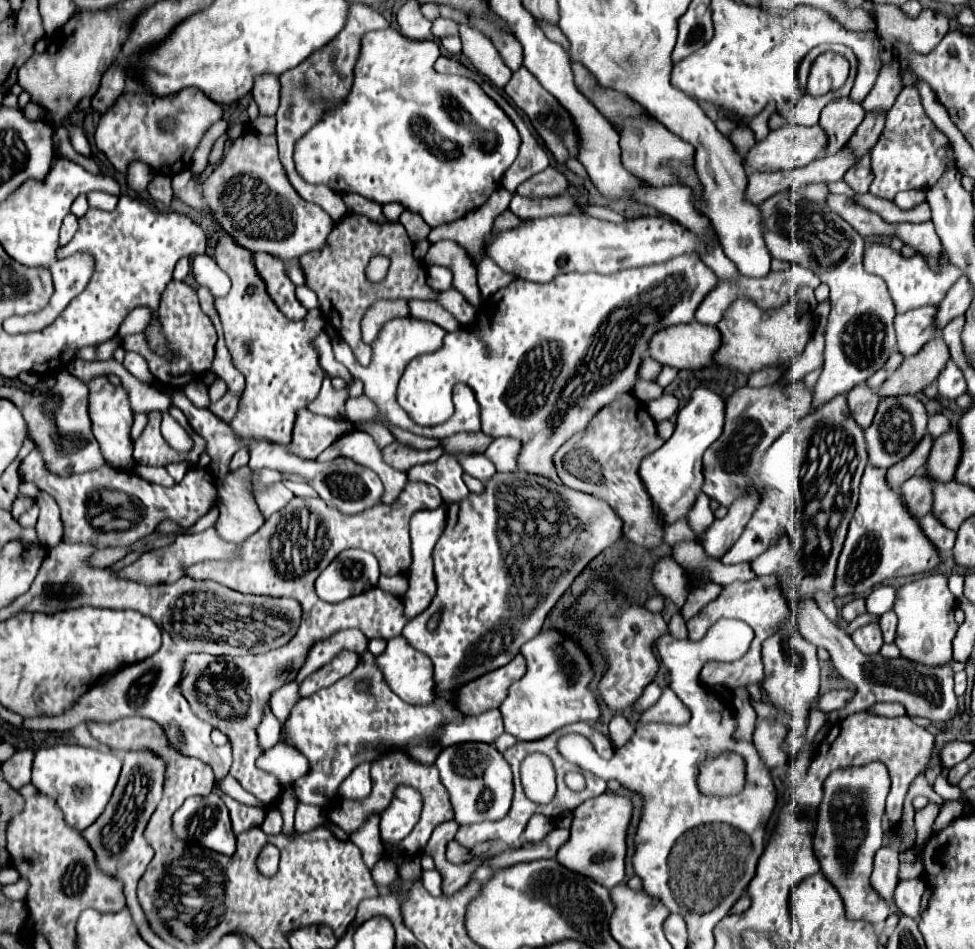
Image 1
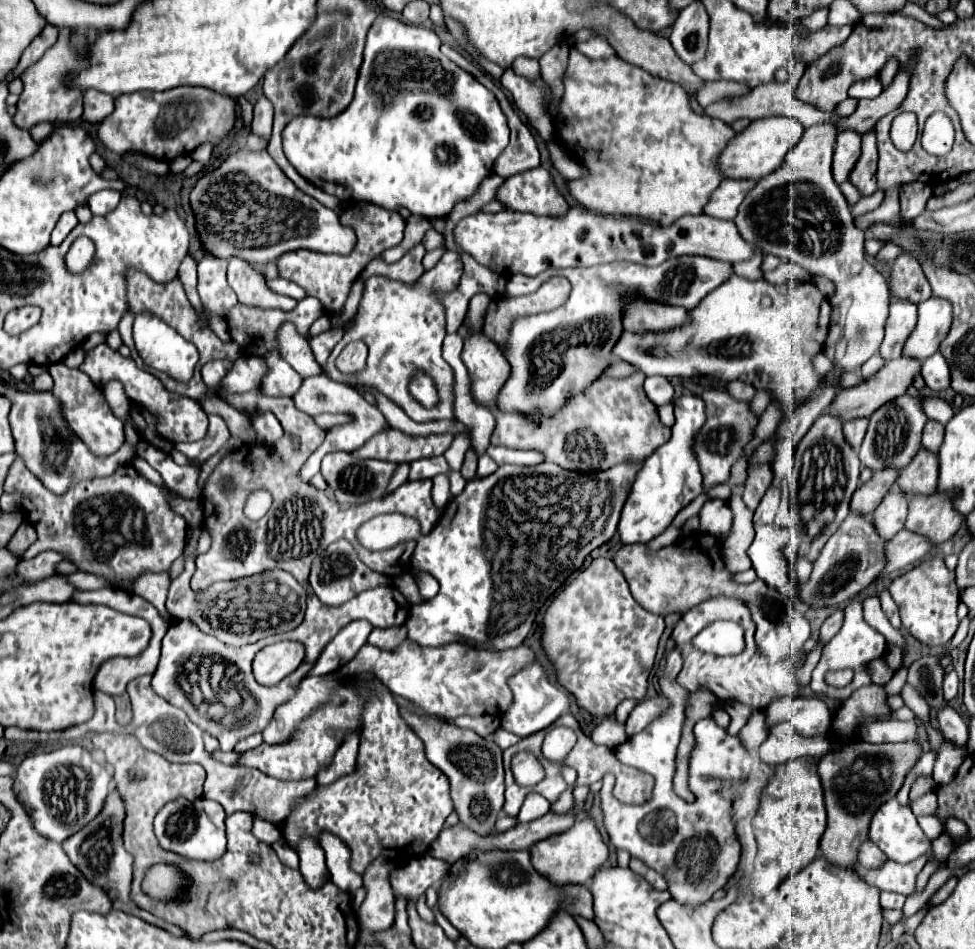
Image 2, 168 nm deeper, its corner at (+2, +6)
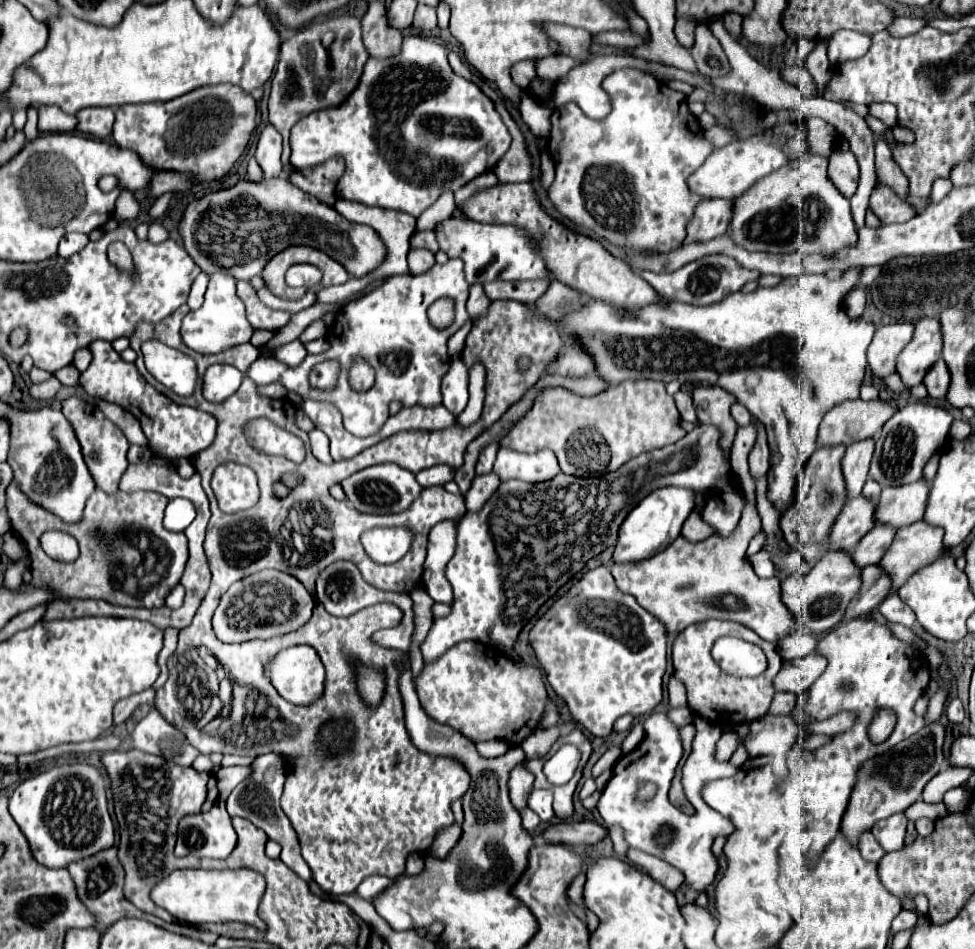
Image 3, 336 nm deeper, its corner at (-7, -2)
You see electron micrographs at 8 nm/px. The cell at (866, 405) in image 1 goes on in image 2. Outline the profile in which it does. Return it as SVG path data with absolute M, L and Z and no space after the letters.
M867 419L847 421L847 423L843 425L845 441L847 441L853 449L859 449L859 447L861 447L861 441L863 441L863 437L865 437L865 431L867 431Z

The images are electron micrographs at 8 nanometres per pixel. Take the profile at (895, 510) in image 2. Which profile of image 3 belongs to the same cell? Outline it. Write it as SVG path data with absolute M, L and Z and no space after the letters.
M876 525L870 533L864 535L864 539L852 549L852 557L856 565L872 565L878 563L890 543L896 537L896 529L890 529L890 525Z

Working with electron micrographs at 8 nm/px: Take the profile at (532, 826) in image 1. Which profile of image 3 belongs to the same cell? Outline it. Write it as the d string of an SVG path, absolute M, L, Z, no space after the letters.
M536 791L534 795L528 797L528 807L544 821L548 823L552 817L554 817L554 811L552 811L552 793L550 791Z

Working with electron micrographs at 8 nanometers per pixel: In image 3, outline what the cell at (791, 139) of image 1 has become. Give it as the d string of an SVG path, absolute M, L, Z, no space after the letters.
M752 135L742 141L740 139L732 141L726 147L716 149L704 161L704 165L698 167L696 173L690 175L688 185L694 193L702 195L704 199L710 199L710 197L736 199L742 193L746 193L756 181L774 173L776 169L780 169L790 161L790 157L786 157L786 151L784 151L788 143L790 143L790 137L786 135Z

